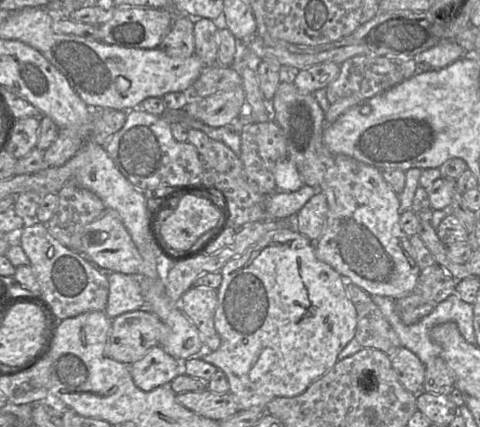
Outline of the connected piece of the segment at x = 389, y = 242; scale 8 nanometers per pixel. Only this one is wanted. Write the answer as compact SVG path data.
M335 155L334 164L327 170L319 191L326 196L328 216L322 236L315 242L317 258L370 296L384 296L396 302L409 295L416 287L421 270L413 257L409 237L400 225L399 195L385 181L382 170L346 155Z

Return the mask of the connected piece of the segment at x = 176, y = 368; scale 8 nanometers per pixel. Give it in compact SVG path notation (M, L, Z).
M161 345L153 347L129 367L135 385L144 392L169 386L182 372L182 362L169 355Z

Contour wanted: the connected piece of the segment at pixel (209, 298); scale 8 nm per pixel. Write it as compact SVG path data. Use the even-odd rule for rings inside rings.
M193 286L180 298L179 307L199 330L206 351L216 351L221 339L214 326L217 289Z

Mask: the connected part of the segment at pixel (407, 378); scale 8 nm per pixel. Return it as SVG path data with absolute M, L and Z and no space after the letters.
M401 346L391 356L392 367L402 386L412 394L423 392L426 366L409 349Z

